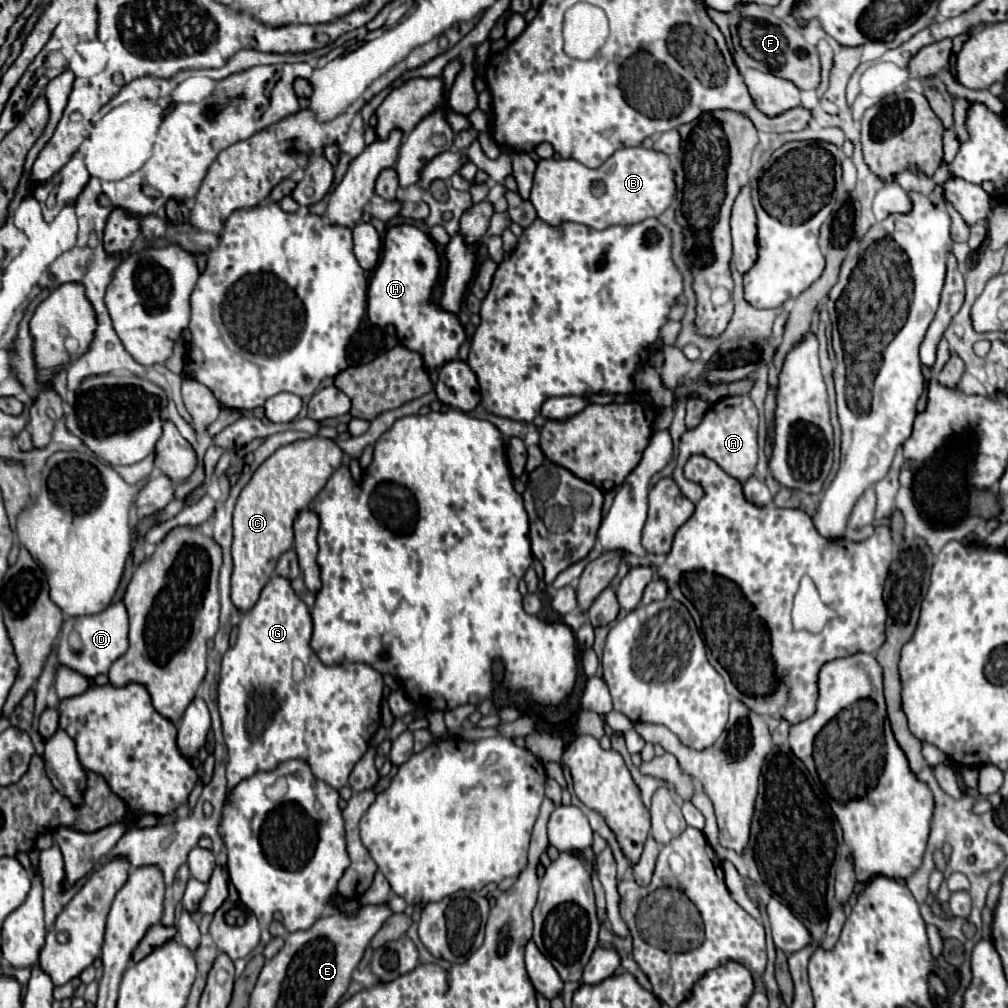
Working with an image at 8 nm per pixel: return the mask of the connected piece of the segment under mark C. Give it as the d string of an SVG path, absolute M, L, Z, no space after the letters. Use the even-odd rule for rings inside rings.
M312 436L308 440L296 440L288 446L282 446L276 450L262 466L254 472L248 486L242 490L236 508L234 508L234 542L232 542L232 558L234 558L234 570L232 570L232 602L240 612L250 610L254 602L258 602L258 594L270 580L270 574L274 572L278 558L282 552L292 548L294 542L294 518L300 510L304 510L312 498L324 488L330 474L342 464L342 450L328 438Z

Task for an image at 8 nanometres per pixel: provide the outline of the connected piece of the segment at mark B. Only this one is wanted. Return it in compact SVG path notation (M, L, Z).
M648 148L616 150L600 168L590 170L576 160L538 160L530 202L538 218L558 228L564 222L604 230L616 224L636 224L660 216L674 200L674 180L666 154Z

